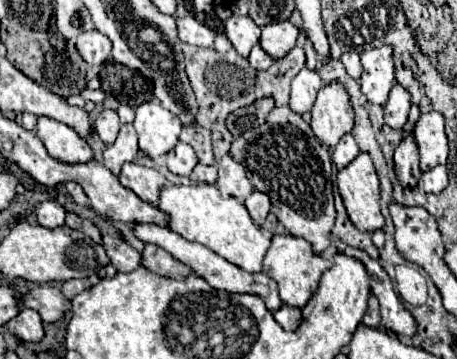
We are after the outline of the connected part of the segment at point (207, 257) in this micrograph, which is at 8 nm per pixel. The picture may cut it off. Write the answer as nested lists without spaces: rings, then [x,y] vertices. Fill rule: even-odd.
[[[134,224],[132,228],[134,236],[142,242],[150,242],[150,244],[156,244],[160,248],[164,248],[168,254],[172,254],[176,260],[180,260],[182,264],[190,266],[192,272],[200,278],[204,278],[212,288],[218,288],[218,290],[226,290],[226,292],[250,292],[250,294],[258,294],[270,312],[276,312],[282,302],[280,302],[280,296],[278,296],[278,290],[276,290],[276,282],[272,278],[268,278],[266,274],[248,274],[244,270],[240,270],[238,266],[230,264],[228,260],[220,258],[218,254],[214,254],[212,250],[208,250],[206,246],[200,246],[198,242],[190,242],[186,238],[182,238],[180,234],[172,232],[168,226],[158,226],[158,224]]]

